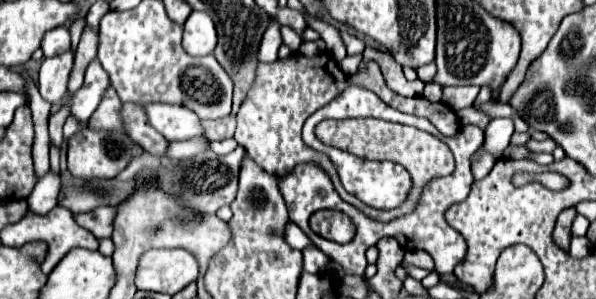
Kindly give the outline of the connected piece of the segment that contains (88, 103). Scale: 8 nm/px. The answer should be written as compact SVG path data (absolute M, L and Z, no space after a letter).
M94 58L86 68L86 78L82 88L76 92L72 100L72 116L76 116L80 122L88 122L92 112L98 108L104 92L110 86L108 72L100 66L100 60Z

